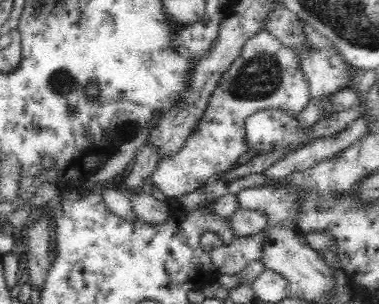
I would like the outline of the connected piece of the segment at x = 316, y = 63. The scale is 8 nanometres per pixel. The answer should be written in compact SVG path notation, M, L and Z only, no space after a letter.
M314 48L313 52L300 52L297 58L310 86L310 98L320 101L351 85L346 62L334 50Z

